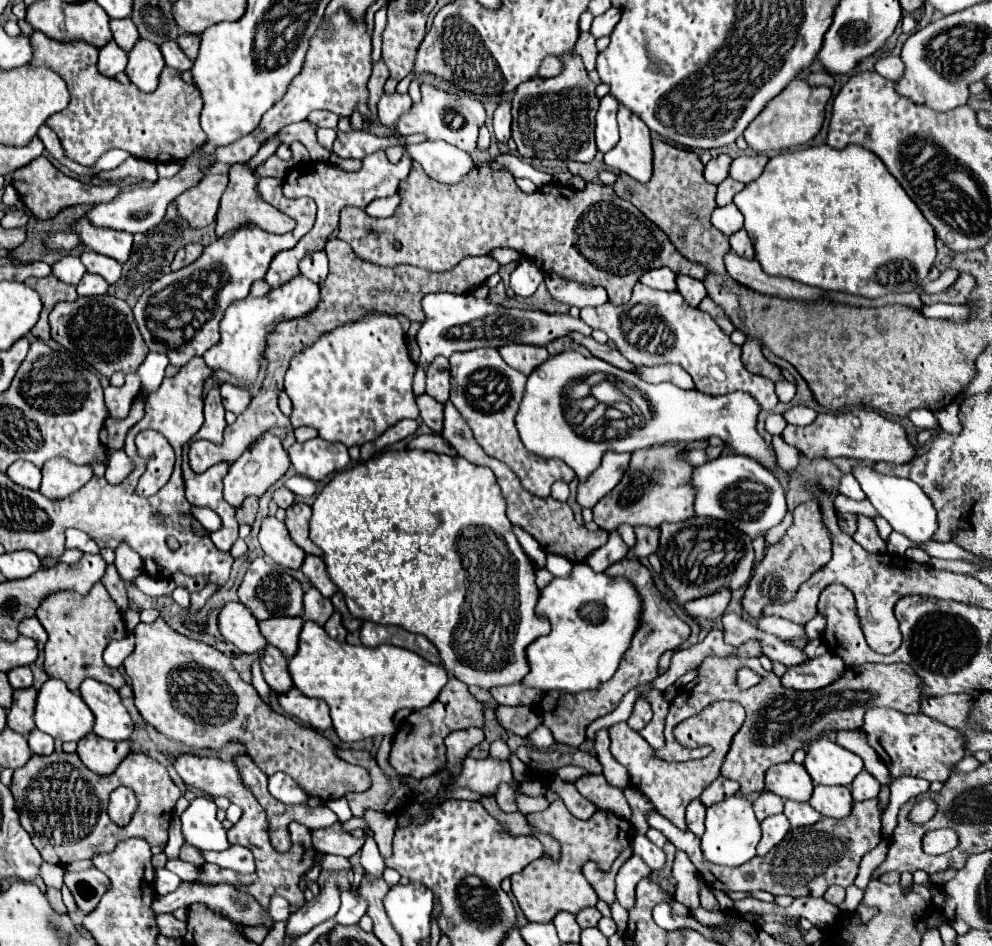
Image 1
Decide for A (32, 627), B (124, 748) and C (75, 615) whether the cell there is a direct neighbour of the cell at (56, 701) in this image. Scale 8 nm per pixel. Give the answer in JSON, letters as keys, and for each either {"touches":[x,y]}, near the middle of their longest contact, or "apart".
{"A":"apart","B":{"touches":[84,736]},"C":{"touches":[64,683]}}

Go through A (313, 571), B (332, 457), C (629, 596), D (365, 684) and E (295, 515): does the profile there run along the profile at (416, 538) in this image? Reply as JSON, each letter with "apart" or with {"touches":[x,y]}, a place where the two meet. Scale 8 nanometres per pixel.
{"A":{"touches":[328,574]},"B":{"touches":[343,469]},"C":{"touches":[538,636]},"D":{"touches":[445,669]},"E":{"touches":[309,533]}}

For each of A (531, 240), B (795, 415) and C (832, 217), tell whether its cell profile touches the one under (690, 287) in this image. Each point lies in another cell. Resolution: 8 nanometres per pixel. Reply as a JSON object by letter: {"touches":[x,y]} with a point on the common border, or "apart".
{"A":{"touches":[691,276]},"B":"apart","C":"apart"}

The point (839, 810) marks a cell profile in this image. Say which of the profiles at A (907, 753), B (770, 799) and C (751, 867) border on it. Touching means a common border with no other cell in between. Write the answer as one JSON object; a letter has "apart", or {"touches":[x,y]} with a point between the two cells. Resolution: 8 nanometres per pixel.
{"A":"apart","B":"apart","C":{"touches":[841,817]}}

